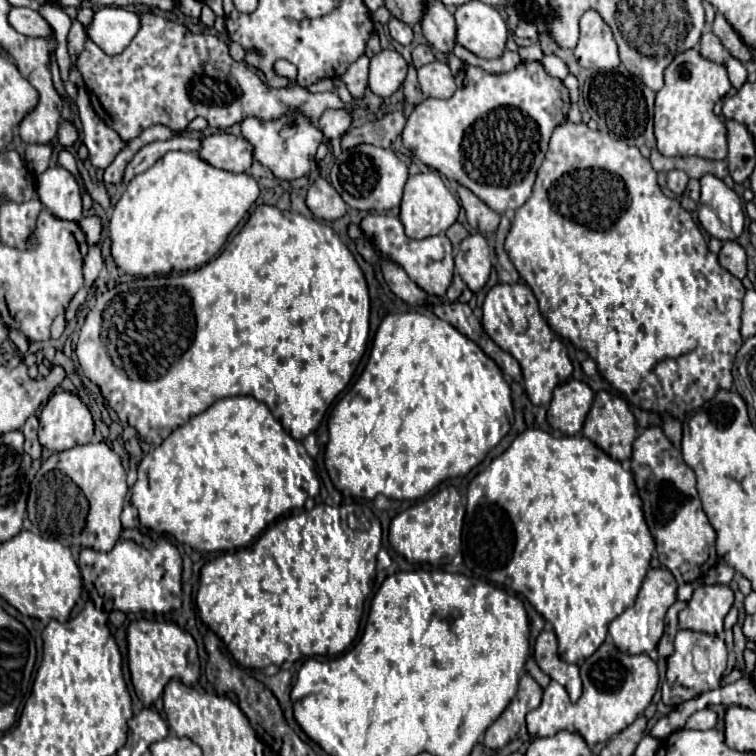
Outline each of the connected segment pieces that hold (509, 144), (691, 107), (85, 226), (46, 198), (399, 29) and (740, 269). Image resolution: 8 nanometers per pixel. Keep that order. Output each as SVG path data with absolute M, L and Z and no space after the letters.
M540 62L520 64L516 70L506 74L490 74L478 66L464 66L456 76L456 84L458 90L452 98L426 98L414 108L402 132L402 142L420 162L438 170L448 180L470 188L494 212L504 214L508 208L516 210L532 194L536 172L548 150L552 130L568 118L568 88L562 80L550 76Z
M698 48L678 54L664 72L664 88L656 92L654 106L654 136L662 156L700 156L708 160L724 160L726 128L720 116L714 114L714 104L730 92L732 84L722 64L706 60Z
M86 216L86 218L80 220L78 224L80 224L80 228L84 230L86 240L88 240L90 246L96 244L96 242L100 240L100 234L102 234L102 222L98 220L98 216Z
M62 166L48 168L38 176L38 196L42 204L62 220L82 218L82 196L76 178Z
M390 18L390 22L388 22L388 28L390 28L390 36L394 38L394 40L398 40L400 44L410 44L412 42L412 28L408 26L408 24L404 24L402 20L398 20L398 18Z
M724 242L718 252L718 262L736 278L742 280L746 276L746 252L738 242Z

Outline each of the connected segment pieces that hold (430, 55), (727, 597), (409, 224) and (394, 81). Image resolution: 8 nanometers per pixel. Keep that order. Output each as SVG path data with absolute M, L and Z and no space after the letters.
M420 44L420 46L416 46L416 48L412 50L412 64L414 64L416 68L422 68L424 64L430 64L430 62L434 62L434 60L436 60L436 58L434 58L434 52L432 52L430 46Z
M700 586L694 590L688 606L678 614L678 626L682 630L706 632L706 634L722 634L724 616L732 608L734 594L728 586Z
M428 172L428 174L416 174L416 176L408 178L408 182L404 186L404 198L400 204L400 220L404 224L408 238L420 240L426 236L446 232L456 222L458 210L460 210L460 206L458 206L454 194L442 182L440 174Z
M382 50L370 60L370 90L380 96L392 96L404 82L408 62L396 50Z

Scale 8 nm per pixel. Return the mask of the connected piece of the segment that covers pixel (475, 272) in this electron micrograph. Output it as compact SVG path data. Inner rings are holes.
M470 234L460 242L460 250L456 254L456 272L462 276L466 286L472 292L478 292L492 270L490 248L482 234Z

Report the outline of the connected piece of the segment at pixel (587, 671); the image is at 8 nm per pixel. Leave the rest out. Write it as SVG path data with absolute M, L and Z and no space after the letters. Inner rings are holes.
M604 642L590 658L580 664L580 678L584 682L582 696L576 704L568 700L568 692L558 682L550 682L544 688L542 704L526 714L528 734L554 736L560 730L580 734L588 746L610 740L614 734L630 726L650 704L658 688L658 666L648 654L624 654L614 644Z

